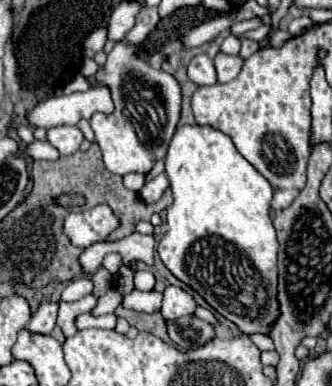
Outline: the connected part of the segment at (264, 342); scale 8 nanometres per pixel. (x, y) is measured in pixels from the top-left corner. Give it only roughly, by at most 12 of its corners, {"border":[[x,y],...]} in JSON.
{"border":[[249,334],[259,350],[275,350],[271,336]]}

